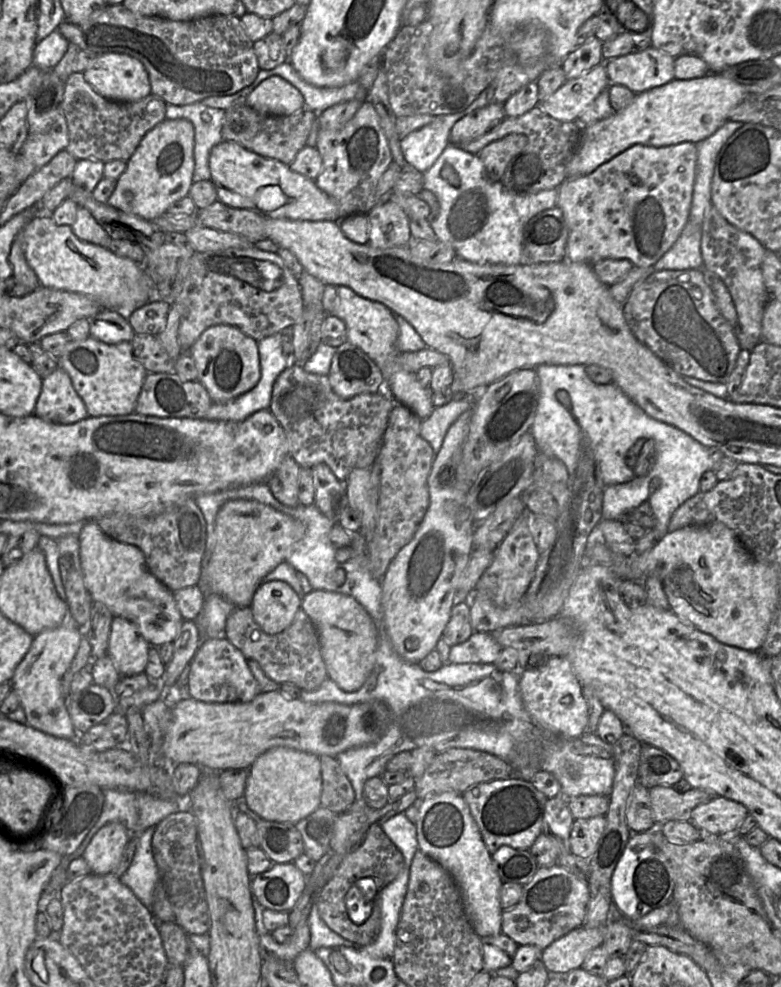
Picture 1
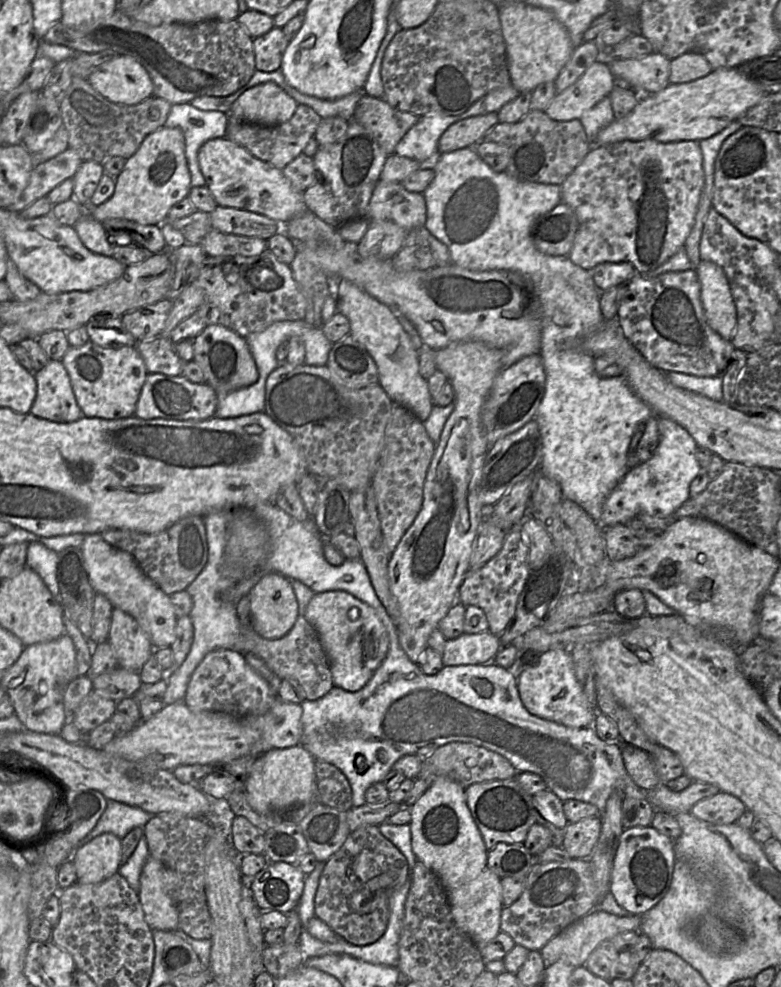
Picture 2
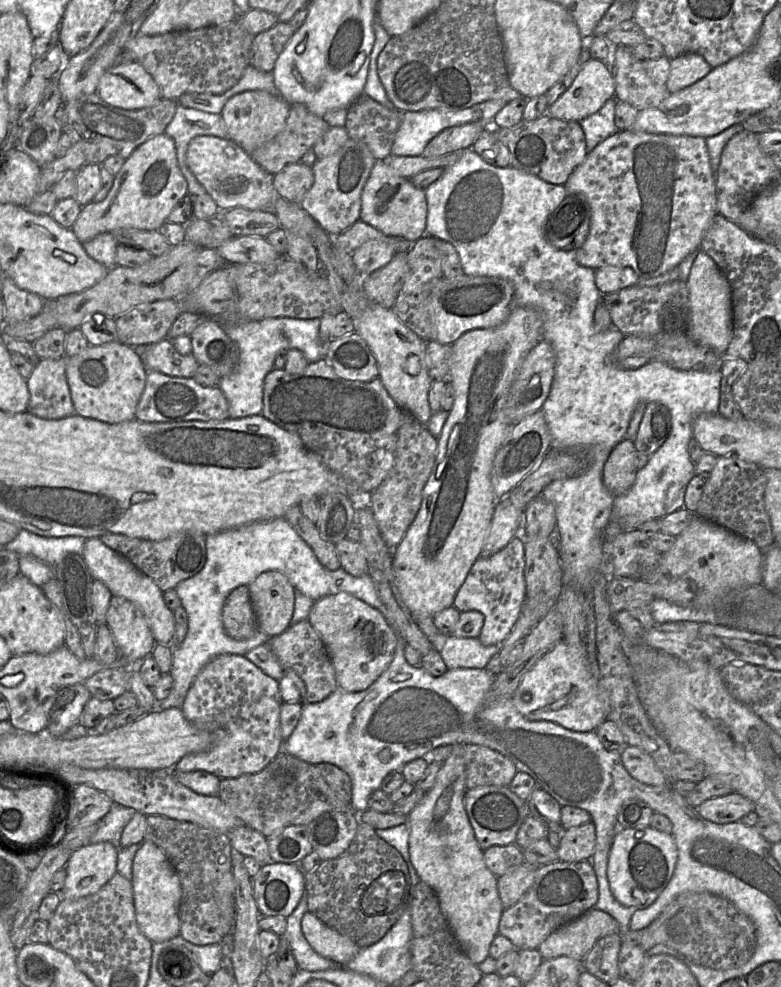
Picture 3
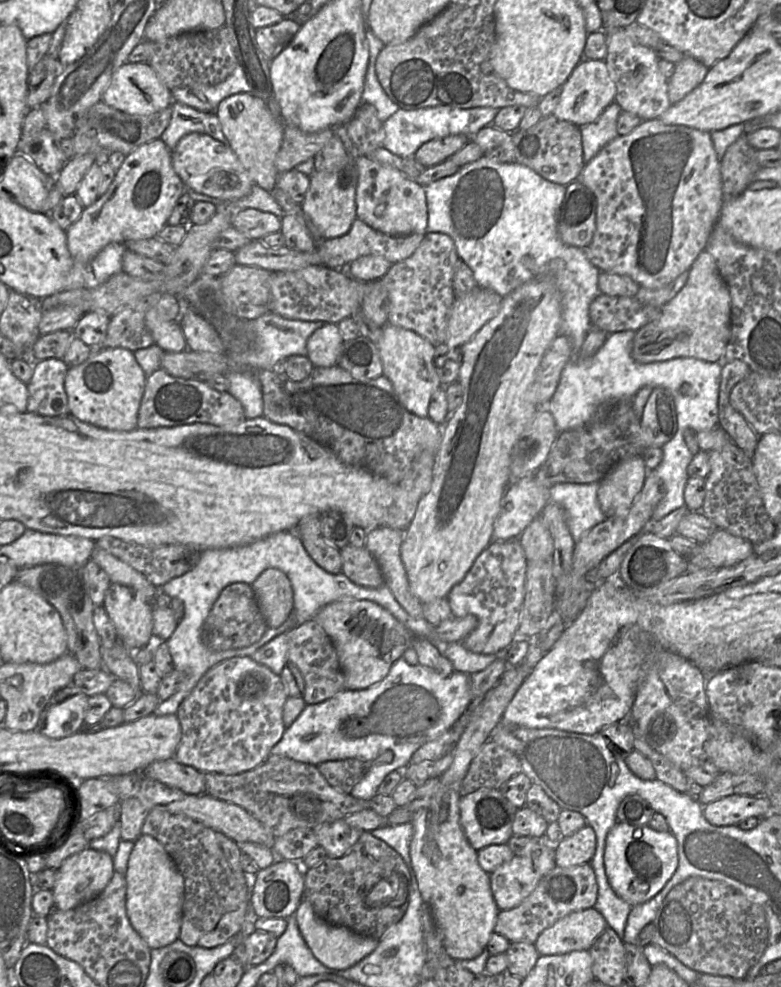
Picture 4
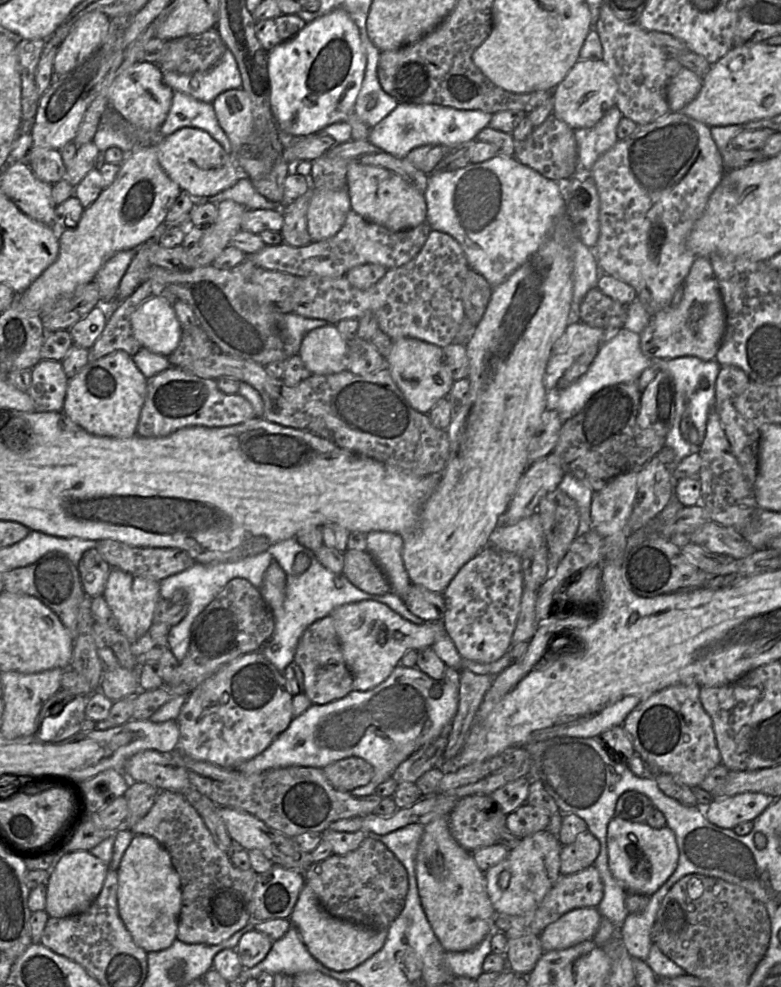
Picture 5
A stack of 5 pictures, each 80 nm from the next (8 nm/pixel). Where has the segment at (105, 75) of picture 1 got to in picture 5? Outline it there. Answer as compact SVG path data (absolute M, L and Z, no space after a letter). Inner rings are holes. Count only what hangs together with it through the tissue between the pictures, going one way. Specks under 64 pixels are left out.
M138 62L114 80L109 94L109 109L139 129L158 132L167 117L172 97L173 91L164 83L159 66L150 62Z

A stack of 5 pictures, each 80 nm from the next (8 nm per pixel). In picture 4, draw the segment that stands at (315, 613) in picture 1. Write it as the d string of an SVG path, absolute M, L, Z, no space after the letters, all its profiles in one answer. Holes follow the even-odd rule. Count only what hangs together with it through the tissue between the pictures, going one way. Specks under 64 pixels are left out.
M340 599L324 606L314 620L324 629L336 649L346 690L362 690L383 680L392 665L417 638L380 605L357 599Z

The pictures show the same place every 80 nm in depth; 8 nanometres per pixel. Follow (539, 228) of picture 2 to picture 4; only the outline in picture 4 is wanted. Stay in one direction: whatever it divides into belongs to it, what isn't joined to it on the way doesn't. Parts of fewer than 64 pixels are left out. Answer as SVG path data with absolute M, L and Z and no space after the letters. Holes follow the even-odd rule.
M578 180L568 184L556 216L562 242L577 248L588 247L596 229L596 212L597 201L593 192Z

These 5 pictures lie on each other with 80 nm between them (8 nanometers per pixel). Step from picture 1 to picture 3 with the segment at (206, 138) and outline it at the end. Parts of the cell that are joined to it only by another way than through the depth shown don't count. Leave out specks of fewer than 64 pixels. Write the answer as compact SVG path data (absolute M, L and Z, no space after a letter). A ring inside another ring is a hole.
M177 104L175 115L164 133L174 141L178 167L187 182L187 195L207 193L189 170L186 163L186 152L190 141L197 136L228 138L226 125L221 115Z

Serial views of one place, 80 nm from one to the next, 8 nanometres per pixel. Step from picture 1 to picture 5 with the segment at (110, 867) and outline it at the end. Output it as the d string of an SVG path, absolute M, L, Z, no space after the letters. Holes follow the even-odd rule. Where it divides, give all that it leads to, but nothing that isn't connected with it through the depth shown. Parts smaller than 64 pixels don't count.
M75 851L55 859L46 884L45 912L49 917L67 917L86 911L99 895L108 872L106 865L90 851Z

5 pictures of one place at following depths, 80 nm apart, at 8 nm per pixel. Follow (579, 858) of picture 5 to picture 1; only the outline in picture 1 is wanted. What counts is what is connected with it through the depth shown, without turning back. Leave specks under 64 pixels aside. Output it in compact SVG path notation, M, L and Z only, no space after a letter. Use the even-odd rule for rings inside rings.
M605 816L574 819L570 832L571 852L576 856L589 859L595 852L605 828Z

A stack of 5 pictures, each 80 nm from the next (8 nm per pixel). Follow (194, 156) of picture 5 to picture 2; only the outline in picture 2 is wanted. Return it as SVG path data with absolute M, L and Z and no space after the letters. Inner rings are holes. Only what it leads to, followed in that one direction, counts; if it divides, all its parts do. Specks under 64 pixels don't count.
M225 137L210 139L200 147L198 165L219 206L259 213L283 224L308 211L304 192L296 191L282 170L254 157Z

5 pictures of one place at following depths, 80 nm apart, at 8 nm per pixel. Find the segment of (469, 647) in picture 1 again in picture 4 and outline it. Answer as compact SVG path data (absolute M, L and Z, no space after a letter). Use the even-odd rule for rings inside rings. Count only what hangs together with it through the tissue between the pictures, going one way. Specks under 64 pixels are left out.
M462 642L449 643L445 657L452 663L454 671L466 674L478 673L497 659L506 659L509 647L494 654L478 654L468 650Z

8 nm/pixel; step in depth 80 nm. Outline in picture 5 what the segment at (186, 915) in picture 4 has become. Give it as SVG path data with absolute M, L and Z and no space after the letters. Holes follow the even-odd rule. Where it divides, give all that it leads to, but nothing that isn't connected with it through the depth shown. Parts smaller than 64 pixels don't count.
M161 789L159 791L149 812L129 830L134 835L154 837L170 854L172 864L180 877L182 892L176 938L186 944L220 944L252 922L250 903L258 874L252 868L240 870L231 863L229 853L217 846L202 818L183 794Z

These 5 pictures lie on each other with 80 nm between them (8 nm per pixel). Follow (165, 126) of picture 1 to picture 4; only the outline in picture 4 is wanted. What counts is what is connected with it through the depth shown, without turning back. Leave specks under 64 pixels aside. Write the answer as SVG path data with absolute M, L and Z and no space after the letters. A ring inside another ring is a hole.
M160 138L137 147L125 156L107 191L92 205L83 208L77 221L66 230L67 248L72 258L90 266L96 254L110 243L158 237L159 232L166 226L177 199L184 192L186 187L172 168L171 150Z

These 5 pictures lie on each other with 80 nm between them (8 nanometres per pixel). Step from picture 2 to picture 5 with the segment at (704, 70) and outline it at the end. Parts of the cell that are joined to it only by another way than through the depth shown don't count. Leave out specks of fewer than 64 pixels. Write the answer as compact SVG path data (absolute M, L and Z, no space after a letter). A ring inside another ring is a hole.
M686 67L670 78L667 87L667 101L670 112L681 112L693 101L702 88L702 81L697 74Z

